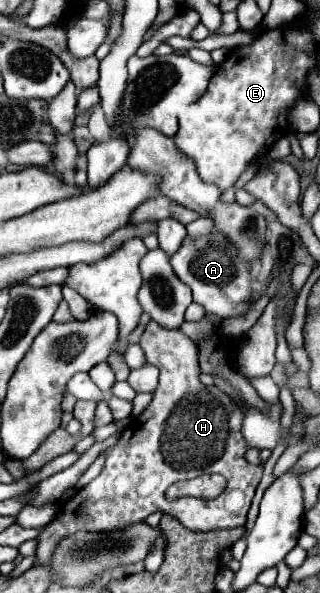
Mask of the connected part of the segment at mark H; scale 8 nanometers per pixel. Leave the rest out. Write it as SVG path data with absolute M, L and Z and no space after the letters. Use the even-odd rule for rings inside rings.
M149 321L139 345L147 363L159 369L159 387L149 407L121 431L121 437L111 449L105 449L105 465L101 473L71 497L59 515L39 535L37 557L43 565L51 561L55 545L77 531L103 533L117 531L139 523L151 513L169 513L193 531L215 531L243 527L251 499L261 481L263 469L245 461L247 441L241 435L243 411L239 405L219 391L199 383L197 343L183 331L169 331ZM203 473L219 473L227 479L227 491L211 501L195 497L179 497L169 501L165 497L169 485Z

